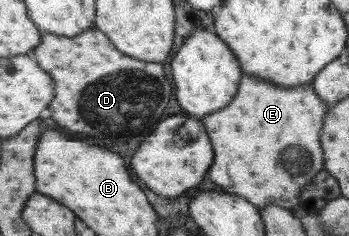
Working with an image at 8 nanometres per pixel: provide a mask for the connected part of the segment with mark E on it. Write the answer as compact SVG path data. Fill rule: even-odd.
M245 75L245 81L241 81L241 93L233 97L233 105L209 113L209 117L203 119L202 125L209 129L209 137L213 137L213 149L217 149L217 161L213 161L213 169L209 169L209 179L222 187L222 191L249 197L253 205L281 205L293 211L303 185L323 169L319 133L328 107L313 87L312 83L305 83L285 89L259 77ZM283 149L282 159L290 157L286 161L289 167L281 167L283 163L279 157ZM308 151L313 153L315 165L312 165Z

